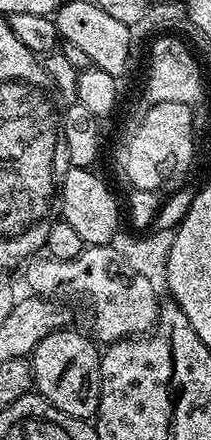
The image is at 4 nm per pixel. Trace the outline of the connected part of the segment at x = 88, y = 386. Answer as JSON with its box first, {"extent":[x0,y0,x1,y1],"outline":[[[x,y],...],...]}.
{"extent":[29,326,102,421],"outline":[[[70,326],[57,328],[34,347],[29,357],[30,366],[34,370],[34,388],[37,395],[43,396],[52,406],[56,406],[56,410],[64,410],[64,414],[84,421],[97,417],[102,393],[100,348],[87,336],[82,332],[73,332]]]}

